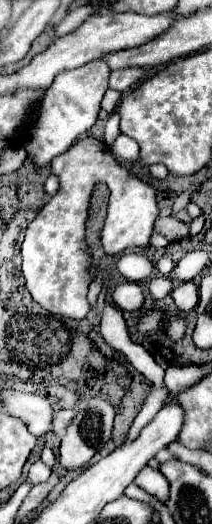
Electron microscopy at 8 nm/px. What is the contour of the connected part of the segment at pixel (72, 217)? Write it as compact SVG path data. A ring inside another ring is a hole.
M83 138L67 150L67 154L61 154L59 158L53 158L51 162L51 172L59 176L59 192L39 210L33 222L29 222L25 230L25 240L23 240L23 276L27 282L27 290L31 292L33 300L39 302L47 312L57 314L57 316L67 316L81 320L89 314L91 306L87 302L87 288L91 284L91 262L89 262L89 252L85 244L85 220L87 220L87 208L89 208L89 198L93 192L93 186L97 182L105 182L111 192L111 202L105 218L105 226L101 232L103 248L105 254L119 254L125 248L135 248L135 246L147 246L149 236L153 230L153 222L159 216L157 200L155 200L155 190L151 190L149 184L141 182L139 178L131 176L109 152L107 144L101 140L93 138Z

